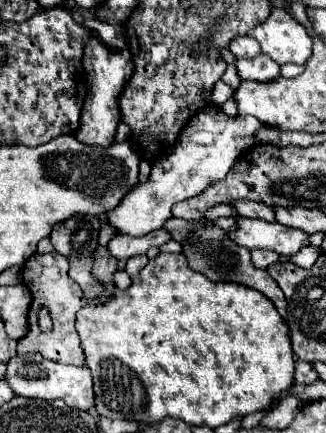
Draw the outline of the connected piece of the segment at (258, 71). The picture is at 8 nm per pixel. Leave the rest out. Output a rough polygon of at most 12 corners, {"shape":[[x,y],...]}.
{"shape":[[268,54],[238,58],[240,80],[268,82],[280,76],[280,64]]}

